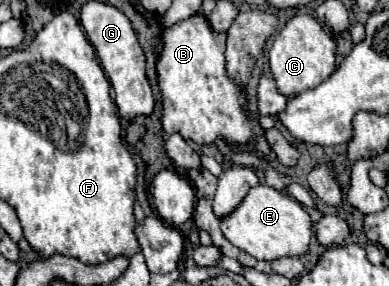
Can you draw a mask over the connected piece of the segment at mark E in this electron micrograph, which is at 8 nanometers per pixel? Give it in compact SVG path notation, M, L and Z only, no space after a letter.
M266 184L254 186L242 204L226 218L220 220L222 234L240 250L248 252L256 260L280 260L280 258L300 258L308 252L312 240L312 220L310 214L292 196L278 192Z

